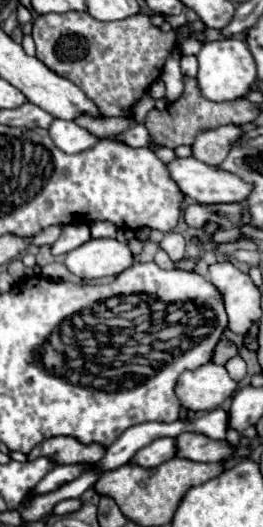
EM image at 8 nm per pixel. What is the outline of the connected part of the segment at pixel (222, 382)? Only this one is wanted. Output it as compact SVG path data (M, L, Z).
M207 362L197 370L179 376L175 394L189 410L215 410L237 390L237 382L227 374L225 366Z

